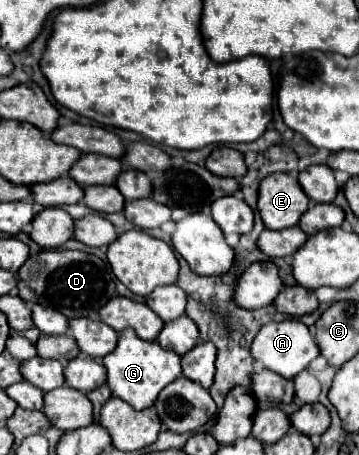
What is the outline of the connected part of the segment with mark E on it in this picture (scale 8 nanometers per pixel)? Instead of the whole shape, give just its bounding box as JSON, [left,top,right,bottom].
[257,173,309,229]

